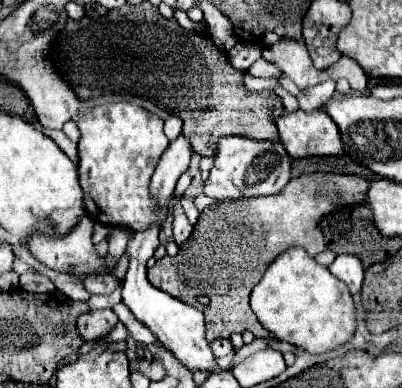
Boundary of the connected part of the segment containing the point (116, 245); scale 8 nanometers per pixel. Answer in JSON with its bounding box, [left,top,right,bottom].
[109,227,131,259]

